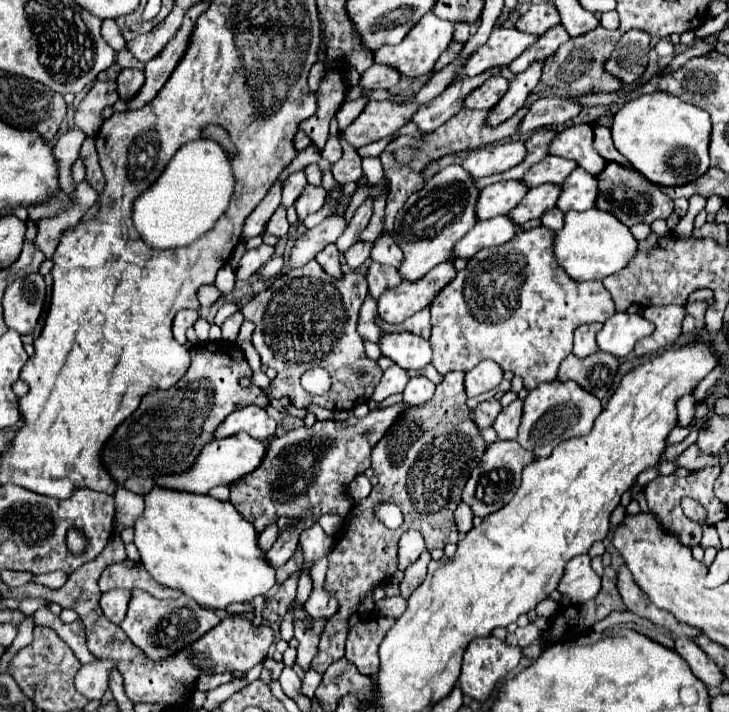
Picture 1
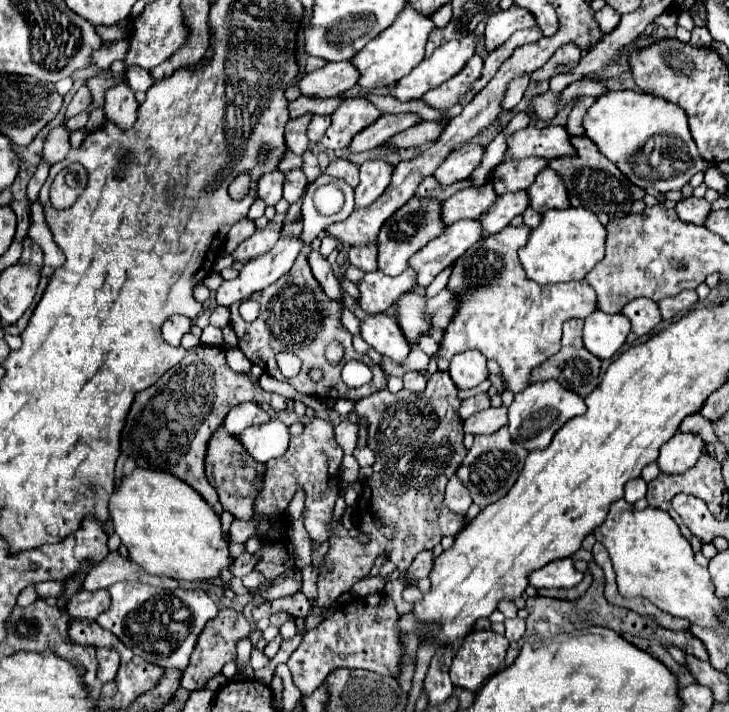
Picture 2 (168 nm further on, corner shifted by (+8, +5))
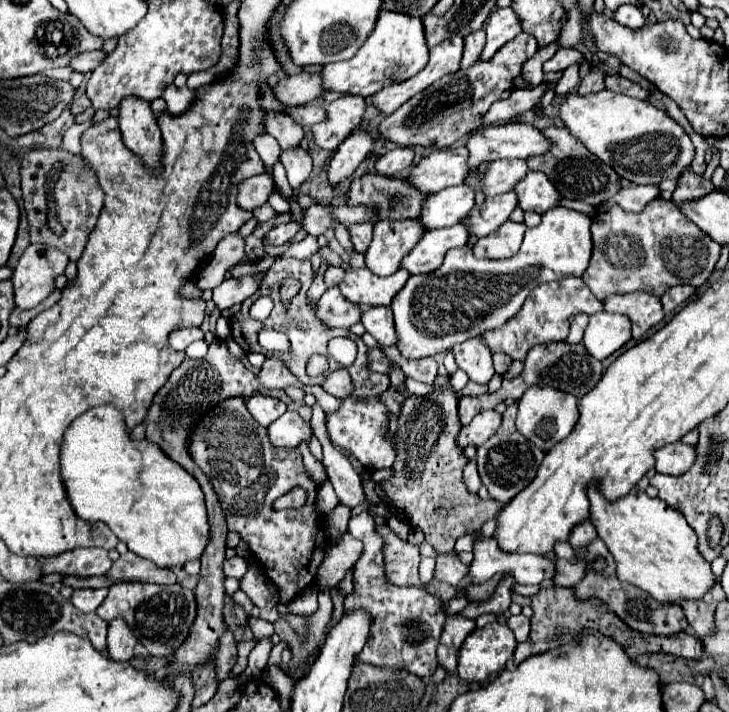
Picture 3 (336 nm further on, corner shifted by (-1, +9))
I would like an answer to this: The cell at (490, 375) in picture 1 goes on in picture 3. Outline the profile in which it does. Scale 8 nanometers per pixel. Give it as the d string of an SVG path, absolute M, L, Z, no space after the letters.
M481 338L467 340L465 344L457 344L453 348L453 356L461 370L477 384L489 384L495 370L491 364L491 352Z

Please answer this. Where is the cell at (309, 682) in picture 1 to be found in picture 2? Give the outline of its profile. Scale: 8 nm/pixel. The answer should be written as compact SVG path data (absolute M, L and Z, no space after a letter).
M370 594L364 598L366 608L338 608L336 614L312 628L304 642L294 650L287 661L294 684L303 696L310 695L320 686L320 680L336 668L362 668L376 674L400 672L400 644L394 600L386 594Z

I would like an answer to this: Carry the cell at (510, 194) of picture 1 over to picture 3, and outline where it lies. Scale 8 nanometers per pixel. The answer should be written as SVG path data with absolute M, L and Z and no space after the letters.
M465 184L451 186L425 198L419 222L425 230L453 226L461 222L463 216L473 206L475 206L475 194L471 192L471 188L465 188Z

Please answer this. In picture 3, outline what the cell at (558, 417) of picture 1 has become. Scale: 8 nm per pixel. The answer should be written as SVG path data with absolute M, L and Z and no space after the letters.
M533 386L529 388L521 400L519 400L519 412L517 412L517 430L537 444L541 450L551 450L557 442L567 438L571 430L575 428L579 420L579 410L577 410L577 398L569 396L565 392L553 390L553 388L539 388Z

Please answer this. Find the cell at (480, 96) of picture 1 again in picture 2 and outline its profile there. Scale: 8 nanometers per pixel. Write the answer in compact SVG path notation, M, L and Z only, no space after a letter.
M476 54L468 62L468 68L464 68L464 72L460 72L460 76L454 76L452 80L448 80L448 84L442 84L440 88L430 90L420 100L432 108L438 108L438 110L452 108L472 90L472 84L482 76L482 68L484 68L484 62Z

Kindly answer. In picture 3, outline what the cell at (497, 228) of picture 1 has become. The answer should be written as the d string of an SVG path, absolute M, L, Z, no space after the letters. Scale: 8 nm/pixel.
M461 224L441 230L429 230L415 244L409 256L401 260L401 268L405 268L409 274L429 274L433 272L433 268L441 266L441 260L445 258L447 250L461 248L465 242L467 230Z

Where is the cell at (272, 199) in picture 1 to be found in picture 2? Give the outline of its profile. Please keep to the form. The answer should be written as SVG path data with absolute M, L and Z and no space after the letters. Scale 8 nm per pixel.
M244 216L242 220L238 220L228 236L226 236L226 242L224 242L224 254L232 254L236 250L236 244L240 244L242 240L246 240L248 236L252 236L256 232L256 226L254 226L254 220L250 220L248 216Z

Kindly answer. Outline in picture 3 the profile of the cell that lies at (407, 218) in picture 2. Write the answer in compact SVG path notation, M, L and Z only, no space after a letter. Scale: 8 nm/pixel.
M381 220L375 224L373 240L365 250L365 266L377 276L389 276L399 270L401 256L417 244L425 234L425 228L417 220Z

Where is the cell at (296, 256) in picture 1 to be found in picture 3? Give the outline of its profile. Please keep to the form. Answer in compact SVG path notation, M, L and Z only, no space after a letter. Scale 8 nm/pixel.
M243 276L239 280L229 278L213 290L213 302L219 310L231 308L233 304L239 304L245 298L249 298L251 294L255 294L259 288L259 282L261 282L259 276Z

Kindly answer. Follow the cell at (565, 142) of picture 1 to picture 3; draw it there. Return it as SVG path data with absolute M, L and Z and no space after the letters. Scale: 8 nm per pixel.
M507 122L483 126L465 142L469 150L467 166L475 170L483 162L499 158L529 158L549 148L549 140L537 128L525 122Z

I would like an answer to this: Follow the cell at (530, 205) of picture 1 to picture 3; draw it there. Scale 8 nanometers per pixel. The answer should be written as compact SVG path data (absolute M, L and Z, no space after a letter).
M507 192L501 196L485 198L481 206L473 206L473 210L461 220L469 232L469 236L481 238L487 232L493 232L503 222L509 220L509 214L517 208L515 192Z

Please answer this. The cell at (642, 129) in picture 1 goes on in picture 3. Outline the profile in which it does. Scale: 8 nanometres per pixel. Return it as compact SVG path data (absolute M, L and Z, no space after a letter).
M611 90L581 96L571 92L559 106L559 118L573 138L593 156L611 166L621 178L657 186L663 178L677 178L693 160L693 144L683 128L651 102L615 94Z

